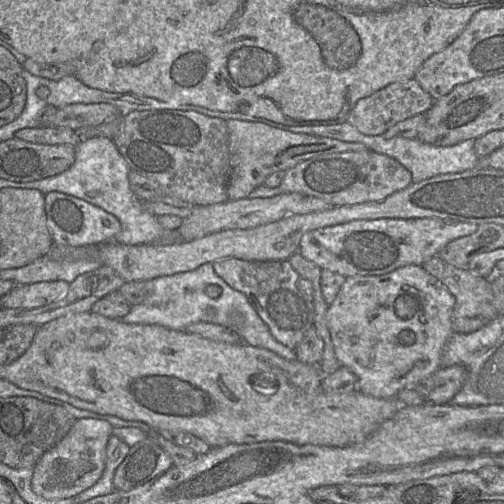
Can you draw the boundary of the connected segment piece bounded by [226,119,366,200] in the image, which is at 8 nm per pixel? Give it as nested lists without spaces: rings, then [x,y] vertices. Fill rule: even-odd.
[[[226,120],[231,172],[227,187],[229,200],[247,198],[268,176],[276,171],[287,171],[303,160],[324,153],[362,151],[366,146],[359,142],[345,142],[334,138],[292,132],[260,121]]]

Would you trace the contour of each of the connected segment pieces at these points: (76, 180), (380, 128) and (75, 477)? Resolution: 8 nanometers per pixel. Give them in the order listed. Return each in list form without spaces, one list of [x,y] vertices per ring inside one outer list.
[[[87,137],[75,147],[75,161],[69,169],[40,180],[15,182],[13,188],[37,189],[44,195],[62,192],[100,207],[114,215],[121,224],[121,230],[114,238],[117,243],[137,245],[178,241],[177,230],[166,230],[157,216],[149,213],[143,206],[144,202],[132,191],[128,180],[130,170],[112,139]]]
[[[414,78],[404,82],[394,82],[373,94],[361,98],[349,112],[346,122],[365,135],[382,135],[396,123],[418,114],[425,114],[434,99],[423,90]]]
[[[76,420],[66,436],[45,452],[34,466],[32,490],[47,499],[62,499],[75,496],[93,486],[104,472],[106,448],[113,428],[106,420]]]

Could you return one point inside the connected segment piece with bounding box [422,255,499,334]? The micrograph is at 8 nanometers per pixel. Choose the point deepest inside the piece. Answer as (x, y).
(473, 309)

